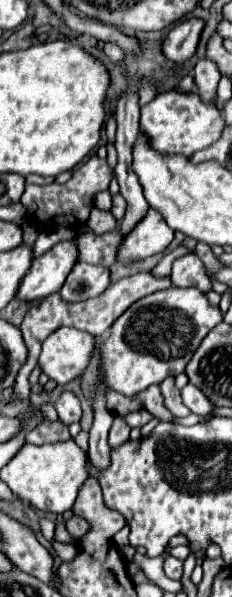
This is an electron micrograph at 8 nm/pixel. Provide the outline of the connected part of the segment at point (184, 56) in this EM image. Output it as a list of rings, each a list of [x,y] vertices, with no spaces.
[[[188,18],[180,22],[176,28],[170,30],[170,34],[164,40],[164,56],[176,64],[184,64],[186,60],[192,58],[196,52],[200,34],[204,30],[204,20],[202,18]]]

